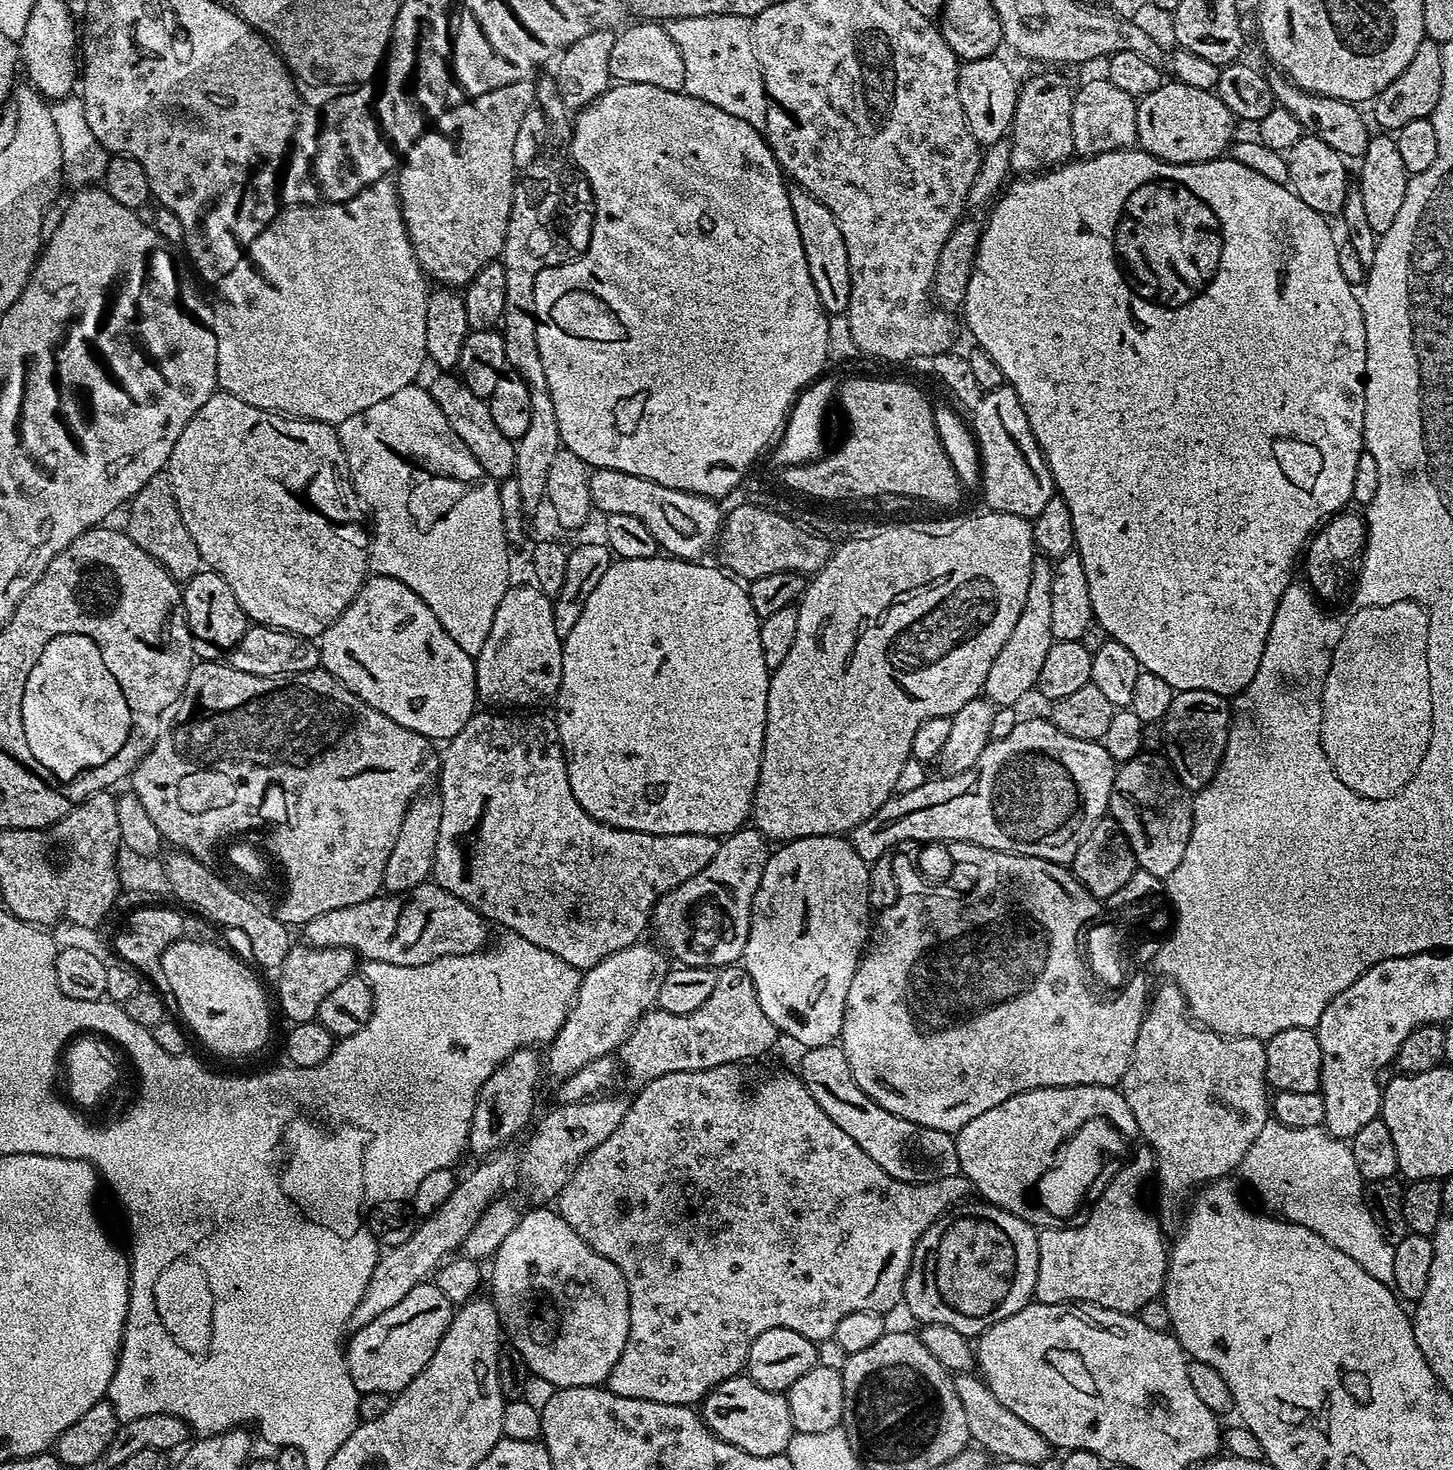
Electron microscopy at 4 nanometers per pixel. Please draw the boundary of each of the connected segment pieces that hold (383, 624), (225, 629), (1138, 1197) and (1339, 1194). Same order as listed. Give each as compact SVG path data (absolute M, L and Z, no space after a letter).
M369 575L354 602L318 637L318 643L322 667L338 678L342 686L358 694L366 706L386 714L386 718L398 722L398 726L422 734L427 740L452 740L477 711L475 659L468 656L446 630L442 630L442 622L434 618L434 610L430 610L410 586L398 582L398 578Z
M201 570L194 574L183 585L182 593L184 613L193 638L195 655L200 660L219 661L222 654L231 652L242 638L242 634L246 634L246 630L250 627L247 614L242 610L242 606L238 606L238 598L234 598L230 586L226 586L220 575L211 570Z
M1137 1143L1136 1153L1112 1176L1112 1181L1104 1188L1104 1193L1096 1200L1092 1213L1081 1224L1073 1228L1049 1226L1038 1232L1038 1278L1035 1299L1042 1304L1066 1304L1079 1302L1097 1304L1106 1310L1118 1310L1136 1314L1146 1302L1157 1299L1164 1290L1164 1275L1168 1273L1169 1245L1164 1244L1160 1233L1157 1213L1148 1209L1144 1201L1144 1191L1148 1183L1153 1183L1156 1170L1156 1156L1150 1145Z
M1274 1118L1262 1126L1262 1134L1254 1138L1250 1150L1246 1150L1246 1158L1242 1158L1238 1169L1241 1176L1266 1203L1277 1217L1283 1218L1290 1224L1301 1224L1306 1230L1314 1230L1330 1246L1342 1250L1349 1258L1354 1258L1366 1274L1378 1278L1378 1282L1394 1285L1394 1246L1378 1230L1374 1218L1370 1214L1368 1204L1364 1201L1366 1182L1360 1176L1358 1166L1354 1162L1351 1147L1345 1141L1337 1140L1323 1127L1295 1128L1282 1126Z

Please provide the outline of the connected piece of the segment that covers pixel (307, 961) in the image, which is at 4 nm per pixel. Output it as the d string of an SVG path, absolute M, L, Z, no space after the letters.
M304 942L293 943L278 970L280 981L276 984L276 996L280 999L285 1018L292 1024L316 1020L316 1011L318 1006L322 1006L322 998L326 998L330 990L353 975L357 968L358 957L348 948L313 948Z

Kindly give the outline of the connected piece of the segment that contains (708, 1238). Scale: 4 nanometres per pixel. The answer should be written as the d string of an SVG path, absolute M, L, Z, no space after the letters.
M723 1064L722 1066L714 1066L713 1068L698 1070L697 1072L671 1072L670 1074L662 1074L662 1078L654 1078L649 1084L643 1085L637 1091L640 1093L636 1097L634 1095L631 1097L626 1114L622 1118L622 1122L614 1130L614 1134L610 1134L610 1138L606 1138L606 1142L602 1142L600 1146L594 1146L588 1154L580 1159L580 1163L572 1170L572 1176L562 1186L559 1196L554 1201L555 1211L559 1212L563 1220L570 1222L570 1230L574 1230L574 1234L578 1234L578 1238L582 1238L582 1242L586 1242L586 1246L590 1246L590 1250L602 1254L602 1258L610 1258L610 1262L614 1262L614 1266L618 1266L622 1278L626 1278L630 1330L626 1338L626 1346L622 1350L618 1362L614 1362L614 1370L610 1370L606 1381L608 1391L618 1394L622 1398L638 1398L646 1402L696 1406L703 1401L709 1390L714 1386L741 1375L747 1369L750 1346L754 1342L754 1338L758 1338L758 1334L762 1334L766 1330L774 1330L775 1328L798 1330L798 1334L819 1342L835 1337L838 1330L838 1322L842 1322L842 1318L846 1318L846 1314L854 1314L858 1310L888 1314L888 1311L895 1304L899 1305L904 1299L906 1274L908 1273L908 1267L912 1261L914 1246L918 1242L918 1238L938 1217L943 1216L949 1208L961 1203L967 1197L964 1195L970 1192L967 1178L961 1175L938 1178L934 1182L926 1182L925 1184L907 1184L906 1182L898 1182L894 1178L890 1178L890 1174L886 1174L886 1170L882 1170L882 1166L878 1166L878 1162L873 1162L870 1159L870 1154L866 1154L866 1150L862 1150L862 1146L858 1146L858 1142L854 1142L854 1138L850 1138L850 1134L846 1134L846 1130L839 1128L827 1116L826 1110L822 1110L822 1106L818 1106L818 1102L814 1102L814 1098L810 1098L810 1090L806 1090L806 1086L800 1081L799 1075L795 1071L756 1073L751 1072L748 1068L751 1067L741 1066L740 1064Z

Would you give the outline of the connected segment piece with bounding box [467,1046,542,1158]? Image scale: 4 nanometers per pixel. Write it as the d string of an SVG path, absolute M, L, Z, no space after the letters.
M529 1046L520 1048L514 1054L510 1054L510 1058L499 1064L494 1070L494 1074L490 1074L490 1078L486 1078L486 1082L482 1086L480 1096L476 1100L474 1106L474 1118L470 1122L470 1134L468 1135L467 1151L473 1152L476 1158L488 1158L496 1154L500 1147L507 1142L511 1136L516 1136L523 1130L524 1126L533 1119L532 1107L535 1106L536 1100L536 1083L540 1080L540 1070L542 1074L541 1057L536 1057L537 1049Z

